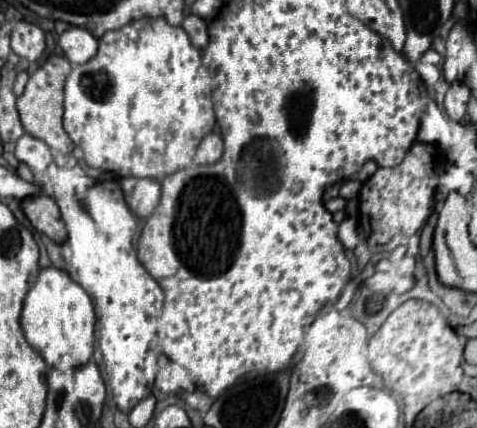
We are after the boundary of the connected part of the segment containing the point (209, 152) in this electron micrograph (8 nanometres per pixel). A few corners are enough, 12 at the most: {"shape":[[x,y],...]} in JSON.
{"shape":[[207,134],[195,164],[213,164],[223,154],[223,138]]}

